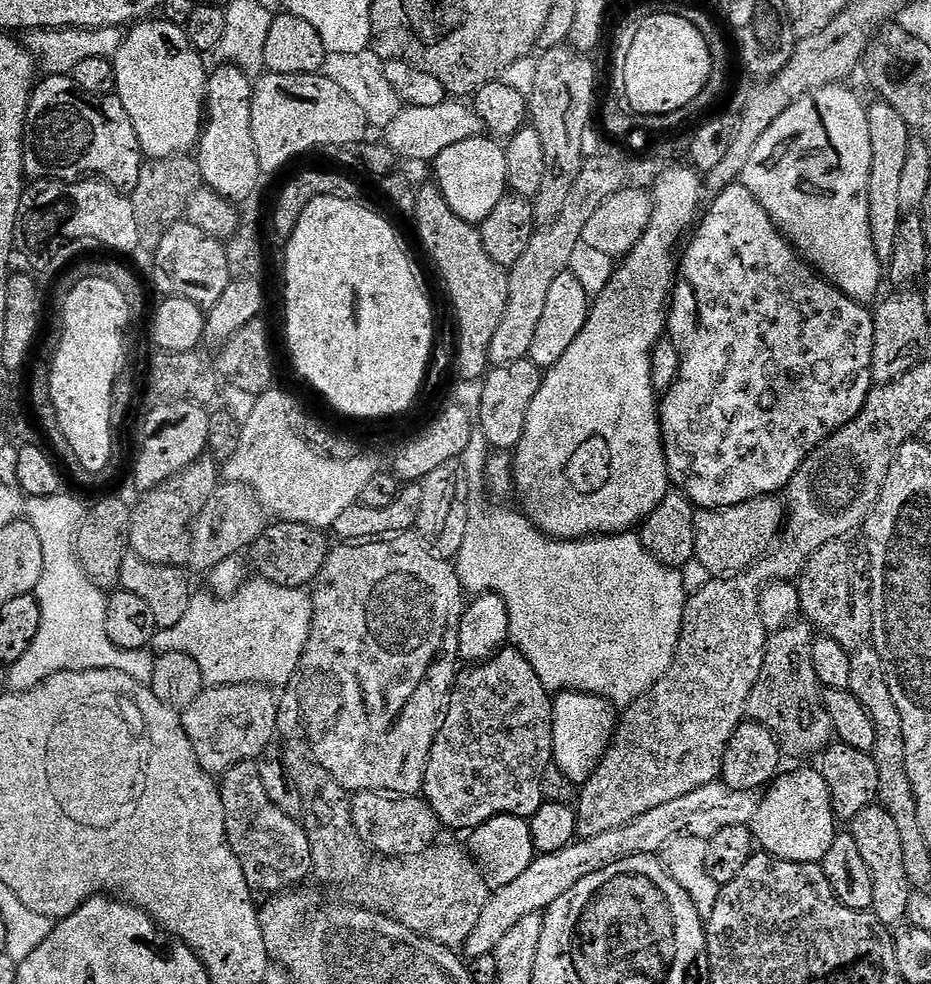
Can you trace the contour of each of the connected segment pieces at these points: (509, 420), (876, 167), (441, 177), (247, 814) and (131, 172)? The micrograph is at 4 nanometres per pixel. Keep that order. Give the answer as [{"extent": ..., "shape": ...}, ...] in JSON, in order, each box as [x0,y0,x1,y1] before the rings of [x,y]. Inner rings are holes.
[{"extent":[478,358,542,453],"shape":[[[530,358],[498,365],[482,381],[478,427],[486,434],[489,449],[511,453],[522,442],[530,406],[540,389],[542,370]]]},{"extent":[868,100,910,262],"shape":[[[885,100],[869,103],[868,125],[870,126],[870,182],[868,183],[868,217],[870,238],[881,262],[894,258],[894,238],[898,238],[898,226],[905,213],[900,204],[900,182],[906,163],[906,150],[910,139],[907,122]]]},{"extent":[434,138,506,226],"shape":[[[477,138],[458,142],[450,146],[450,150],[442,150],[442,154],[434,161],[434,167],[435,183],[450,210],[471,224],[479,226],[486,214],[490,214],[490,210],[494,210],[494,206],[498,206],[498,202],[506,195],[506,158],[503,147],[495,139]]]},{"extent":[219,760,313,894],"shape":[[[256,760],[238,762],[231,770],[223,773],[219,786],[222,806],[226,814],[228,841],[242,866],[246,882],[252,887],[253,893],[279,894],[286,892],[300,886],[307,876],[313,875],[310,838],[306,834],[303,823],[295,816],[282,814],[282,810],[278,810],[278,806],[274,806],[274,802],[270,802],[270,794],[266,794],[266,785],[262,783],[260,765]]]},{"extent":[24,75,141,190],"shape":[[[45,75],[33,87],[24,123],[24,174],[29,181],[73,181],[93,176],[117,190],[131,190],[138,182],[141,163],[138,134],[134,134],[134,122],[130,122],[130,114],[126,114],[119,96],[86,94],[71,75]]]}]

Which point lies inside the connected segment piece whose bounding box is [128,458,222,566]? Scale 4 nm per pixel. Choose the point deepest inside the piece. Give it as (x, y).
(163, 521)

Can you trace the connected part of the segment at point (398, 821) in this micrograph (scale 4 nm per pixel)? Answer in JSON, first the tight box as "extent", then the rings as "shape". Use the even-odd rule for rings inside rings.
{"extent":[351,792,442,858],"shape":[[[358,792],[351,797],[352,821],[358,830],[360,839],[364,841],[369,849],[372,848],[384,858],[399,858],[401,856],[413,856],[419,852],[425,852],[427,848],[437,843],[439,832],[442,832],[440,819],[436,816],[436,811],[428,805],[427,800],[419,795],[395,796],[382,792]]]}

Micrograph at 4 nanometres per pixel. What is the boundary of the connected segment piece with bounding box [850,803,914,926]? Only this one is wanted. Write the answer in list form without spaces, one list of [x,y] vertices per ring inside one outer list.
[[[879,803],[871,804],[850,821],[850,831],[870,870],[870,878],[874,878],[874,902],[870,909],[872,915],[877,916],[885,926],[899,925],[908,915],[914,885],[906,874],[906,862],[902,858],[902,837],[898,835],[894,818],[890,818],[890,814]]]

